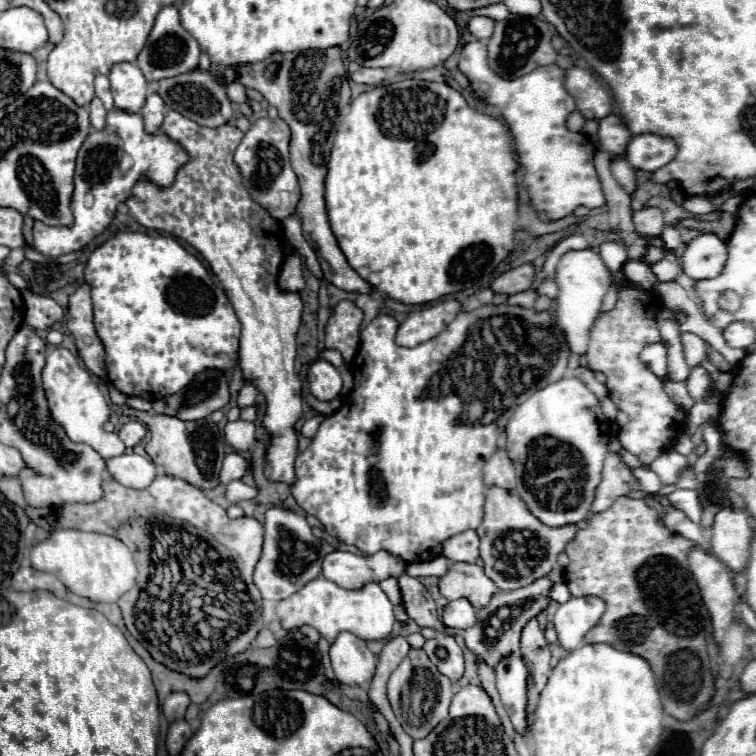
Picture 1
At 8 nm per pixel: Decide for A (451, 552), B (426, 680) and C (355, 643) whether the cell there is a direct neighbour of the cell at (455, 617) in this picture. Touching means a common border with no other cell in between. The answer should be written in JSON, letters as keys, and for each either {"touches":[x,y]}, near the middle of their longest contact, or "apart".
{"A":"apart","B":"apart","C":"apart"}

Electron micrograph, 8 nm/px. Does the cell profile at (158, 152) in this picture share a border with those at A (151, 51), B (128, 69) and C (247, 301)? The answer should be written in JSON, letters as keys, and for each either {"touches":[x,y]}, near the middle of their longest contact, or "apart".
{"A":"apart","B":{"touches":[126,110]},"C":{"touches":[176,173]}}

